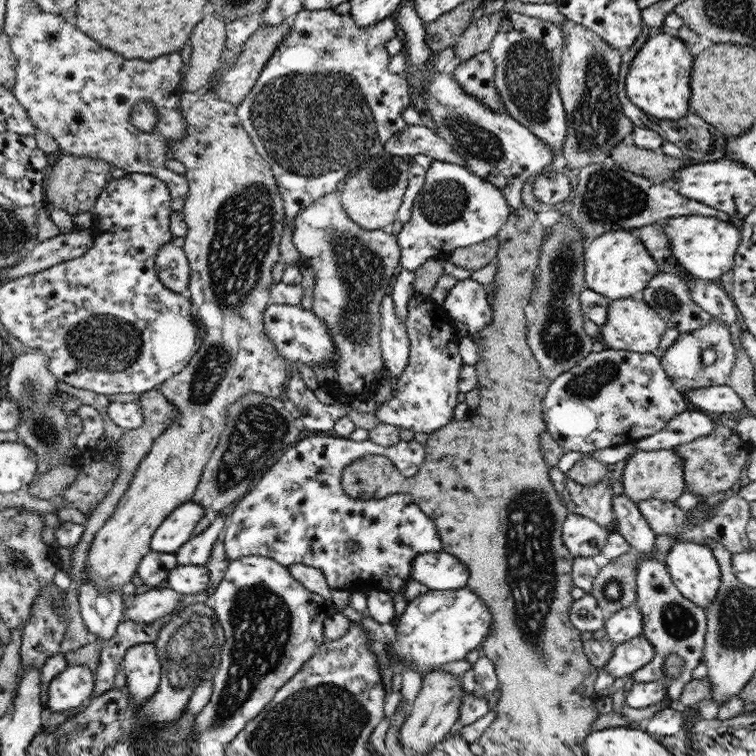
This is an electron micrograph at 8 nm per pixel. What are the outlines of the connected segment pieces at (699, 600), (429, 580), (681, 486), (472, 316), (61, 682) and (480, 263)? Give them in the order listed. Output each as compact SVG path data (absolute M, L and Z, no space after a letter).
M675 542L663 561L672 582L686 599L703 610L714 601L721 585L721 570L709 546L701 546L694 542Z
M439 551L416 556L410 577L432 590L456 590L466 587L469 574L458 558Z
M674 449L656 451L638 451L630 456L622 472L624 483L624 495L634 503L649 498L675 502L685 492L684 469L682 469L682 458Z
M474 280L458 281L448 292L443 309L452 320L463 322L474 340L478 331L492 321L493 308L488 300L488 290L484 284Z
M68 665L58 673L48 687L48 713L62 712L80 706L84 700L92 698L96 674L90 667Z
M496 237L486 239L477 245L464 248L457 248L448 254L448 258L452 263L460 268L468 270L480 270L484 266L488 266L491 260L498 254L499 242Z

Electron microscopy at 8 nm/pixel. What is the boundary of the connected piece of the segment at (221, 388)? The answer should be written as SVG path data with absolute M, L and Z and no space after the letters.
M205 89L196 90L196 92L183 92L181 94L181 109L182 114L185 115L186 123L188 123L186 136L180 142L174 142L170 145L170 155L172 159L180 160L184 164L185 178L188 182L189 192L184 200L184 206L181 209L182 214L185 218L187 226L187 233L184 237L184 253L189 262L189 284L188 290L190 290L190 299L193 303L194 314L196 318L202 321L202 324L206 326L206 333L201 336L200 348L194 355L192 361L185 366L174 377L170 377L168 381L160 385L158 388L164 398L169 401L170 407L176 410L176 416L172 418L172 424L170 428L166 428L158 438L155 438L154 444L148 452L147 456L142 459L142 462L138 465L138 468L133 473L133 478L129 483L129 488L125 494L120 497L116 510L108 521L98 532L95 534L95 538L88 550L88 560L86 562L84 574L86 574L86 580L88 582L94 582L94 586L101 587L102 590L116 590L116 588L122 588L124 584L128 584L132 580L132 576L138 572L141 566L141 562L145 559L146 554L152 551L151 542L153 534L161 527L162 522L174 510L180 506L185 505L188 502L193 501L193 497L196 496L197 487L201 483L201 475L205 470L206 464L209 464L210 457L213 456L214 449L220 444L222 431L226 428L226 424L229 422L229 408L230 405L241 400L242 396L246 396L248 393L260 393L268 397L280 397L284 396L286 390L286 383L290 379L288 374L288 360L282 358L282 354L278 354L276 346L272 344L270 336L265 328L265 310L266 304L270 302L270 298L273 297L271 290L272 288L272 266L278 262L280 254L278 254L278 246L280 246L280 240L282 240L282 230L284 230L284 210L282 210L282 194L280 187L277 185L276 176L273 174L273 169L258 154L258 151L254 147L253 140L250 139L249 132L245 130L244 124L237 115L237 105L221 99L217 93L212 91L206 91Z

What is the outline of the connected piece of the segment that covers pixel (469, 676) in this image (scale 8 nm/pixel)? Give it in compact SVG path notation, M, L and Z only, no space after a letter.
M481 654L478 661L461 676L462 684L467 691L476 697L484 697L492 694L499 682L495 673L494 663L486 655Z

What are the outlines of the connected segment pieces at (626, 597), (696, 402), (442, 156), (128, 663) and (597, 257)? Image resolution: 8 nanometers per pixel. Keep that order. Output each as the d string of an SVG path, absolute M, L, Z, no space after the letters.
M635 549L599 569L591 595L605 613L605 619L635 604L637 599L636 569L639 560L646 560Z
M729 384L684 390L683 394L689 408L695 410L718 413L746 412L744 401Z
M422 124L406 125L405 130L385 143L384 153L407 159L416 154L425 154L433 160L464 165L464 160L458 152L452 151L443 139Z
M152 643L137 644L126 650L123 664L130 704L140 706L157 692L161 684L162 666L157 647Z
M612 230L594 237L584 252L586 288L610 300L635 298L648 282L660 273L660 266L650 256L642 241L632 235L632 230Z

